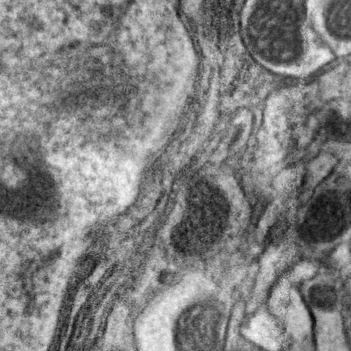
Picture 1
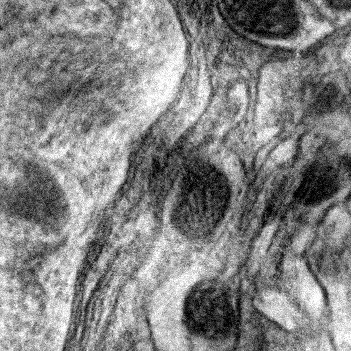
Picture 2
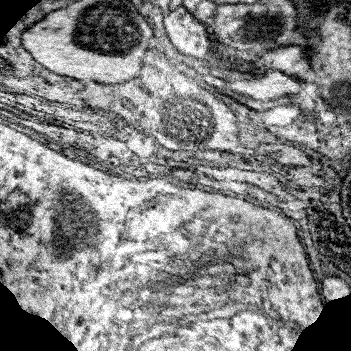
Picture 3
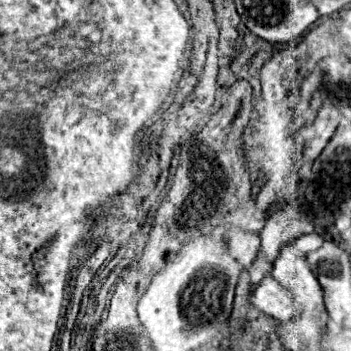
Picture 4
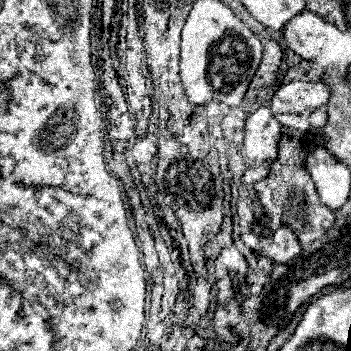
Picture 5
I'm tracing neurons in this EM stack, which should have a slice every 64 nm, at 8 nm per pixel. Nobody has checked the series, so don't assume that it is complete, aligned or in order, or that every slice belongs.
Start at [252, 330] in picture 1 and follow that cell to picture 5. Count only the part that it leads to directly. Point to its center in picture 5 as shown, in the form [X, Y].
[302, 96]

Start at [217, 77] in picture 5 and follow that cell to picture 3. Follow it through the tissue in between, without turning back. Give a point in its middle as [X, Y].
[92, 37]

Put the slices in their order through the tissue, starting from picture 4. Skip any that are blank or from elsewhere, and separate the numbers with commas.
4, 1, 2, 3, 5

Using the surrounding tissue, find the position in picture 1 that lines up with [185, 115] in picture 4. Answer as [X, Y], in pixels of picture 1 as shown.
[186, 141]

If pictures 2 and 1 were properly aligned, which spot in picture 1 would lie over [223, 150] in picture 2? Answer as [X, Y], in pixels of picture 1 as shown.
[221, 173]

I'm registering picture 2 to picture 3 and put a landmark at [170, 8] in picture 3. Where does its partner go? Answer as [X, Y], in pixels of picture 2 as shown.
[268, 284]

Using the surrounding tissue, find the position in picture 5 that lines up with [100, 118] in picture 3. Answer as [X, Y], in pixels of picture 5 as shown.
[146, 110]

